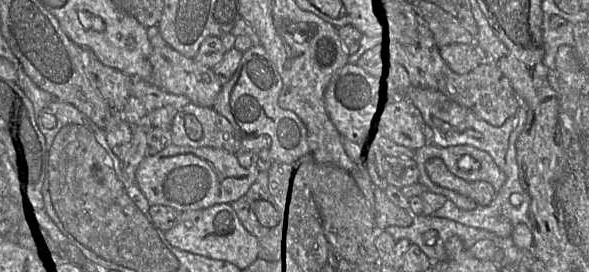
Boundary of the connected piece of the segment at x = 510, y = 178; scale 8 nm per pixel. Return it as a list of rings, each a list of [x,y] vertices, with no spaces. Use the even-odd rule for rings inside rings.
[[[521,105],[515,116],[516,125],[510,134],[509,146],[505,156],[506,165],[504,173],[506,175],[506,180],[500,191],[496,193],[494,199],[489,204],[477,206],[472,210],[460,209],[453,202],[447,200],[433,216],[453,220],[466,226],[487,230],[500,237],[509,237],[517,224],[525,223],[528,225],[531,197],[523,188],[519,179],[519,168],[515,148],[516,140],[522,132],[526,122],[527,113],[525,107]]]

